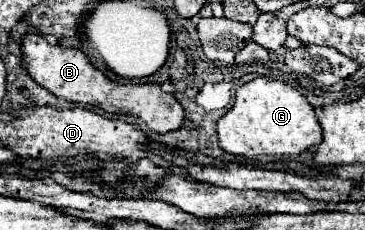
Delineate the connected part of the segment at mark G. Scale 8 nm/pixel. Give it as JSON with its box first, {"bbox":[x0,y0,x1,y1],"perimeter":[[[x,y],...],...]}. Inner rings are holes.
{"bbox":[218,77,322,159],"perimeter":[[[258,77],[236,91],[234,107],[218,121],[218,137],[222,151],[242,159],[280,159],[316,147],[322,141],[322,127],[316,119],[314,107],[302,93],[282,81]]]}

